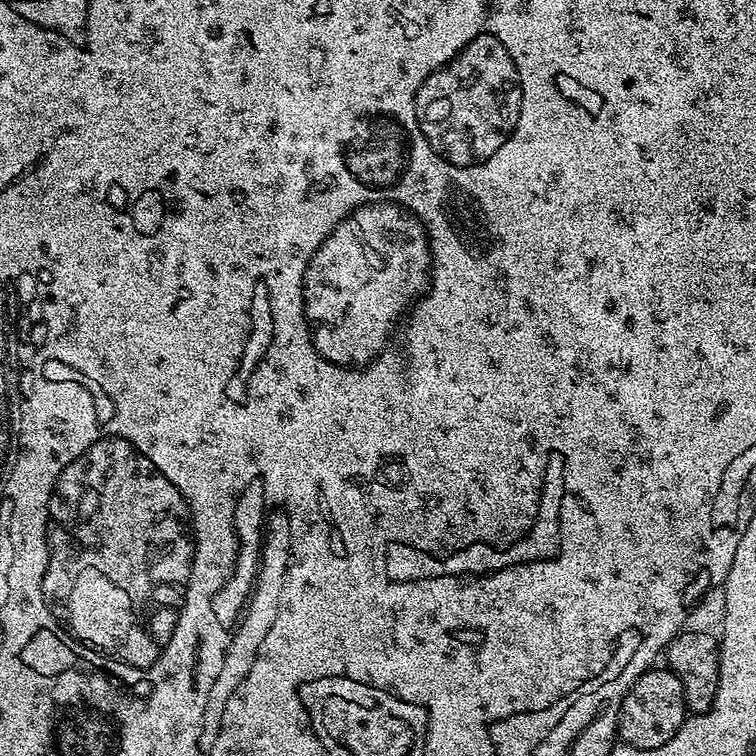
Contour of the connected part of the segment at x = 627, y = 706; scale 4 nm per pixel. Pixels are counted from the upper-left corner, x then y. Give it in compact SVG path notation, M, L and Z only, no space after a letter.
M661 666L633 679L632 688L624 695L624 707L616 723L616 731L619 739L631 748L657 748L678 734L688 715L682 682L671 670Z

